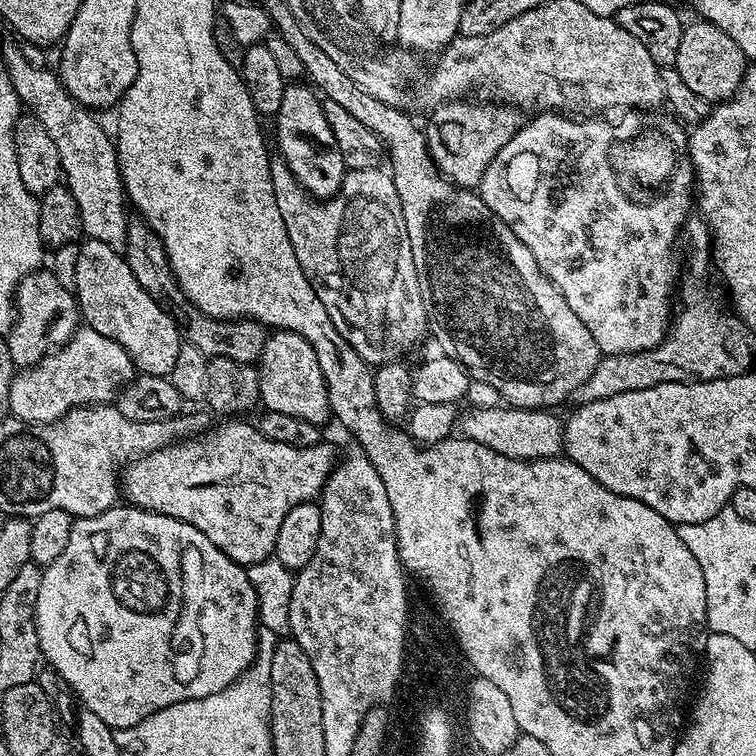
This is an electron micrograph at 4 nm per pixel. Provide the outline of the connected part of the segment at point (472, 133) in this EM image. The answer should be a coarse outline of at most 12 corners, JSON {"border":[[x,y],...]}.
{"border":[[468,98],[426,123],[440,174],[475,189],[514,138],[521,109]]}

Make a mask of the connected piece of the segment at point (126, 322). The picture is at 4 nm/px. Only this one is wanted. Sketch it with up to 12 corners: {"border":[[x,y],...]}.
{"border":[[85,239],[75,297],[145,376],[171,377],[182,343],[121,253]]}

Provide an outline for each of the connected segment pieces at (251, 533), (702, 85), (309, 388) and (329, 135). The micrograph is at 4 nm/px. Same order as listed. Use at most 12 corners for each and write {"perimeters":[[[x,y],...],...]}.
{"perimeters":[[[232,418],[123,469],[129,505],[202,530],[235,564],[336,467],[327,442]],[[707,20],[689,23],[674,65],[703,100],[736,93],[746,57]],[[297,332],[260,355],[260,404],[327,425],[328,387]],[[289,83],[279,155],[318,200],[344,184],[342,150],[315,87]]]}

